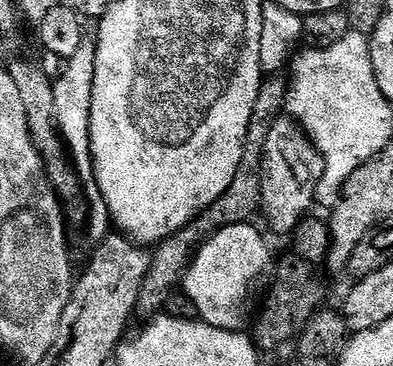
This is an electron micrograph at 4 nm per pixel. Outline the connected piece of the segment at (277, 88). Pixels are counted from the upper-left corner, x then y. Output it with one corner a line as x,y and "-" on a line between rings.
272,74
261,83
258,90
258,102
254,102
254,114
250,118
250,126
246,130
246,142
242,150
242,162
238,162
238,174
234,174
234,182
226,186
226,194
218,198
202,214
198,214
191,222
178,230
161,244
155,245
151,253
150,270
146,270
146,278
142,282
142,290
138,294
136,312
144,318
152,318
165,311
164,303
172,296
172,291
181,287
188,267
199,252
201,244
205,244
214,234
235,224
247,224
262,208
262,178
264,177
264,147
266,138
270,138
270,130
276,120
285,115
289,81
283,75

